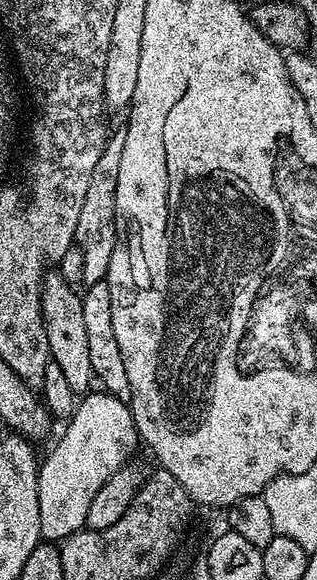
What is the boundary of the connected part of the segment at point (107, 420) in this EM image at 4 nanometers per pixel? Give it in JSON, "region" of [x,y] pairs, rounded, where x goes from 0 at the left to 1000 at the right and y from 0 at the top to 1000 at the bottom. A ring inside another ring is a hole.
{"region":[[[325,672],[274,678],[237,702],[177,769],[129,795],[120,812],[120,874],[132,928],[151,934],[189,934],[262,912],[274,902],[287,866],[319,838],[394,802],[404,772],[435,762],[423,721],[407,698],[360,679]]]}

